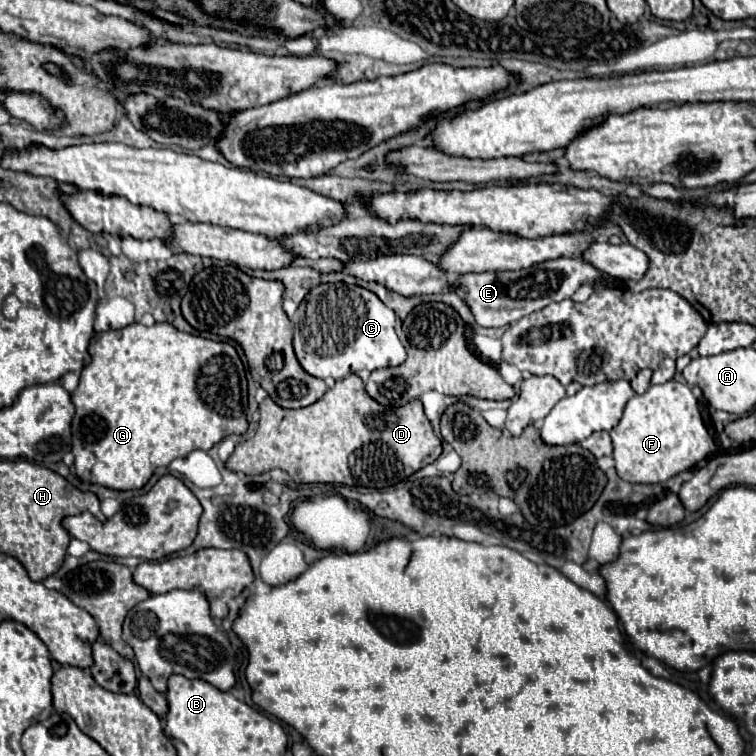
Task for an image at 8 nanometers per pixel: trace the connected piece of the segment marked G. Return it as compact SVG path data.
M131 323L125 329L111 329L103 333L95 333L93 341L89 343L89 353L91 353L91 363L81 371L79 387L71 393L71 401L75 405L75 417L71 421L71 431L73 431L73 455L75 455L75 471L81 479L89 483L99 483L109 489L117 491L129 491L129 489L141 489L153 471L161 465L169 465L177 457L185 457L195 449L209 451L215 443L219 443L227 435L243 435L247 431L247 419L245 419L245 409L247 409L247 379L245 379L245 369L243 363L231 343L223 341L211 341L203 339L199 335L183 333L175 329L169 323L155 323L151 327L145 327L141 323Z

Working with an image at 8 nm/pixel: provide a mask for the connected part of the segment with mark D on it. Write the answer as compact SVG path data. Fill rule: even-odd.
M357 375L337 381L319 401L301 409L283 409L265 397L259 405L259 413L257 433L235 447L233 455L225 461L227 469L259 475L279 467L287 471L295 483L343 483L351 487L385 489L407 479L441 455L441 441L433 433L419 399L413 399L403 407L385 407L367 395L365 385Z

